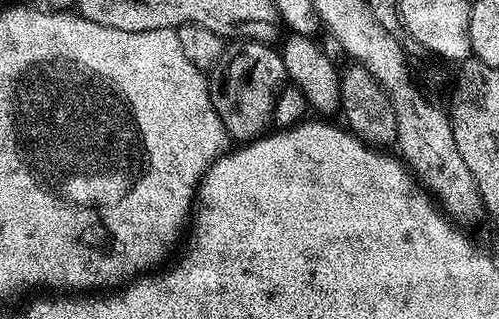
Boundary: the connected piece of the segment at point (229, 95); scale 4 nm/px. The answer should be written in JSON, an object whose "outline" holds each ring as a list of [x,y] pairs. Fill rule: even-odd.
{"outline":[[[244,39],[223,46],[221,57],[209,68],[208,82],[210,100],[226,126],[227,136],[231,140],[238,139],[234,141],[249,141],[259,138],[271,126],[274,99],[287,78],[281,54],[271,44]]]}

